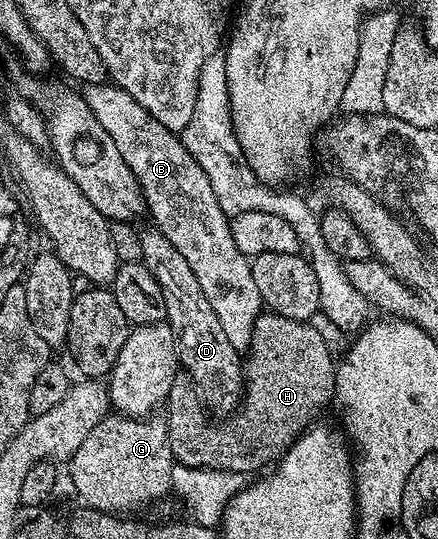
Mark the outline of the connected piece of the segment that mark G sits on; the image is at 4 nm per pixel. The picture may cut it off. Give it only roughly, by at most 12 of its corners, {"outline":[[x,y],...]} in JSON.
{"outline":[[112,412],[72,454],[87,509],[128,516],[171,491],[164,416]]}

